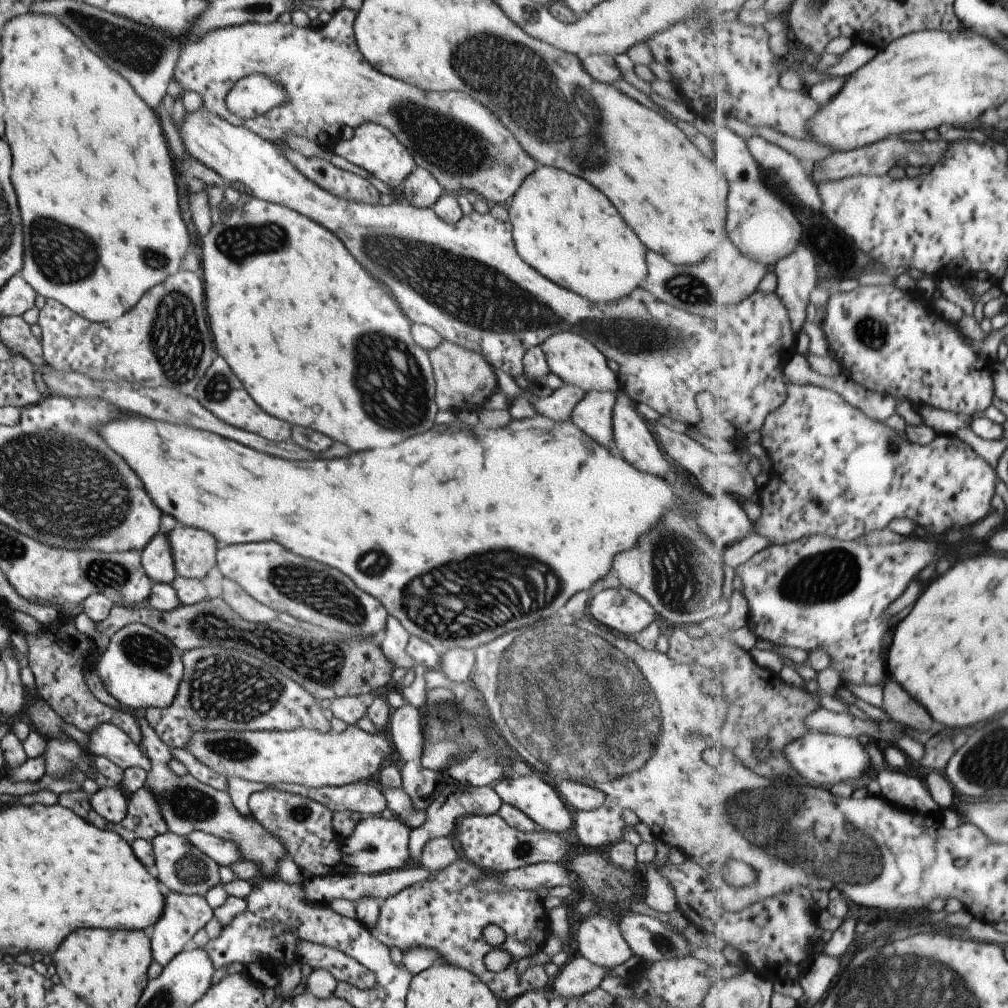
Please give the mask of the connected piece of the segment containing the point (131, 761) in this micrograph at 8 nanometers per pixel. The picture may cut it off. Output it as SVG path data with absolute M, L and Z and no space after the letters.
M108 723L100 724L98 728L94 728L86 735L88 736L86 747L83 748L79 742L76 744L90 757L95 755L106 757L123 770L138 766L150 772L150 759L146 758L144 752L140 750L142 745L137 745L126 732L117 726Z

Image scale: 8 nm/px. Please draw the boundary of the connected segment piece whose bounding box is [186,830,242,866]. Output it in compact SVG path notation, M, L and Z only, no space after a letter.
M192 830L186 838L220 866L229 866L232 862L242 860L240 848L230 840L220 840L216 836L198 830Z

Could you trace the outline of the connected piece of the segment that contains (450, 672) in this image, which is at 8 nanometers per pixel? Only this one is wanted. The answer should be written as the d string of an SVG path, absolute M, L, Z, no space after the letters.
M450 648L442 653L442 668L439 669L451 682L466 682L472 679L477 657L473 649Z

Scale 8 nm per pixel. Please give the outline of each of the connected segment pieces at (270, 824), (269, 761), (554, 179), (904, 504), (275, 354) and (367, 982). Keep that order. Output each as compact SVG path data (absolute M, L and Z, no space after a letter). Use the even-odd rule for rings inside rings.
M264 789L249 796L248 806L251 816L284 844L306 876L320 878L348 872L348 866L342 862L341 839L332 828L333 812L323 804L305 796Z
M357 724L340 733L305 728L272 732L196 732L186 749L220 776L238 776L268 785L294 784L310 788L367 781L383 765L399 756L388 732L378 730L376 734L368 734Z
M546 165L539 166L518 188L518 192L505 206L512 224L513 241L518 256L538 274L592 302L614 302L634 288L642 286L647 273L647 248L635 232L620 218L610 200L587 180L568 171Z
M789 383L789 396L786 404L768 416L762 432L757 437L771 459L772 470L770 482L760 488L760 505L763 511L761 517L754 521L754 526L756 533L766 536L773 544L788 544L804 537L816 536L816 534L830 535L845 541L858 541L874 530L888 528L897 518L916 520L920 526L924 526L930 532L931 538L935 536L947 537L954 528L970 528L994 511L992 500L996 496L996 484L1000 480L997 468L994 468L990 461L986 460L986 457L983 457L971 444L951 434L939 435L930 445L916 444L910 440L908 432L905 430L896 430L886 426L885 422L872 420L868 414L862 412L861 408L856 408L846 400L845 396L838 394L836 390L830 390L830 388L822 388L816 384L806 384L806 386L802 384L800 386L800 384Z
M253 197L241 208L234 208L230 215L223 215L217 224L210 226L210 232L206 232L206 236L201 238L200 270L204 270L206 310L208 310L208 318L210 318L210 330L214 332L216 348L218 348L220 356L228 362L228 366L234 370L234 374L238 376L238 380L242 382L246 392L252 396L252 400L266 414L281 421L284 420L292 426L296 424L296 426L318 430L326 436L330 436L334 442L348 444L354 452L372 450L372 448L390 448L390 446L410 438L412 434L428 432L434 426L434 416L439 409L435 401L435 380L428 353L414 342L411 333L412 322L402 312L389 290L386 290L378 280L374 280L354 260L352 253L345 248L345 244L336 235L288 206ZM396 376L402 376L404 382L400 382Z
M298 940L296 950L301 963L327 970L338 983L348 983L360 990L374 988L375 974L370 968L340 950L306 940Z

